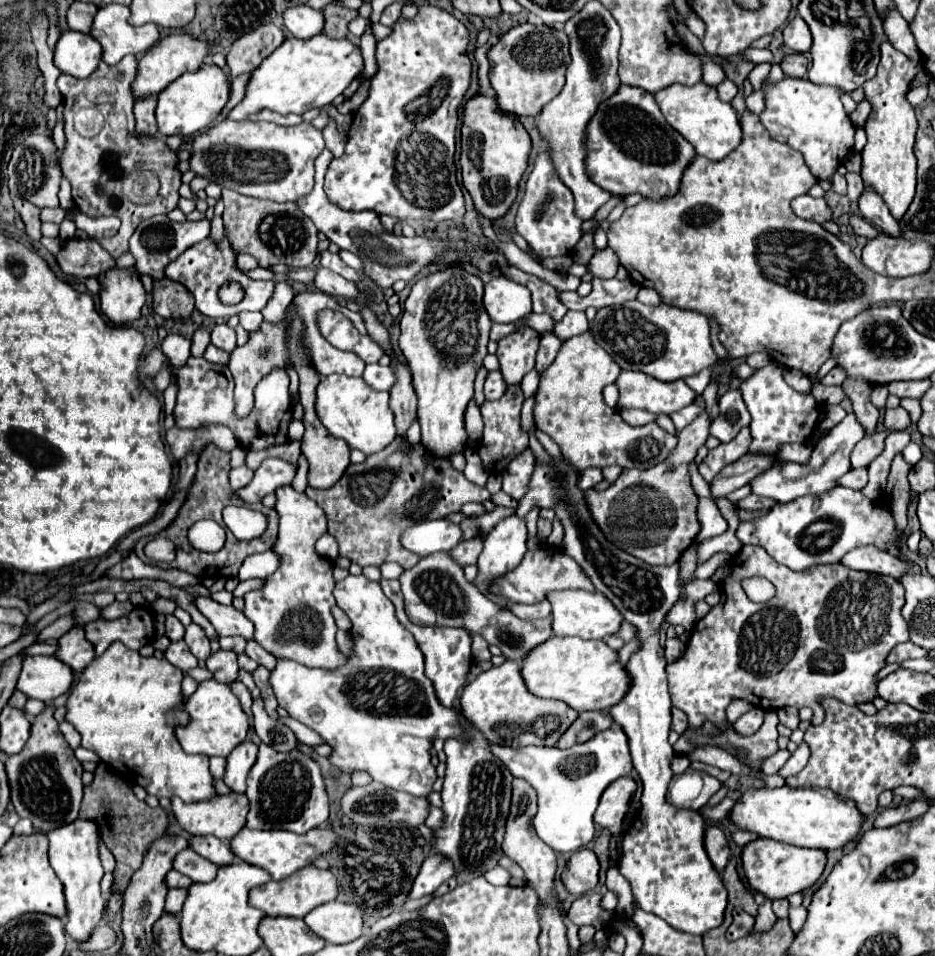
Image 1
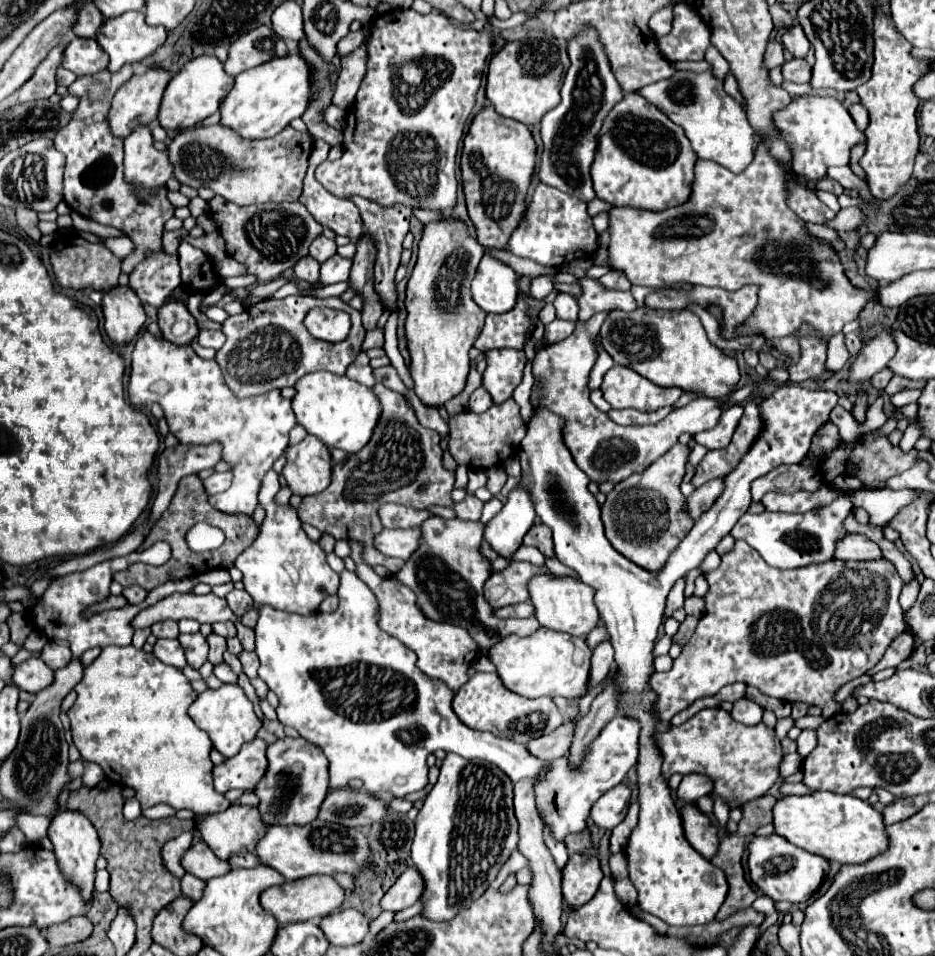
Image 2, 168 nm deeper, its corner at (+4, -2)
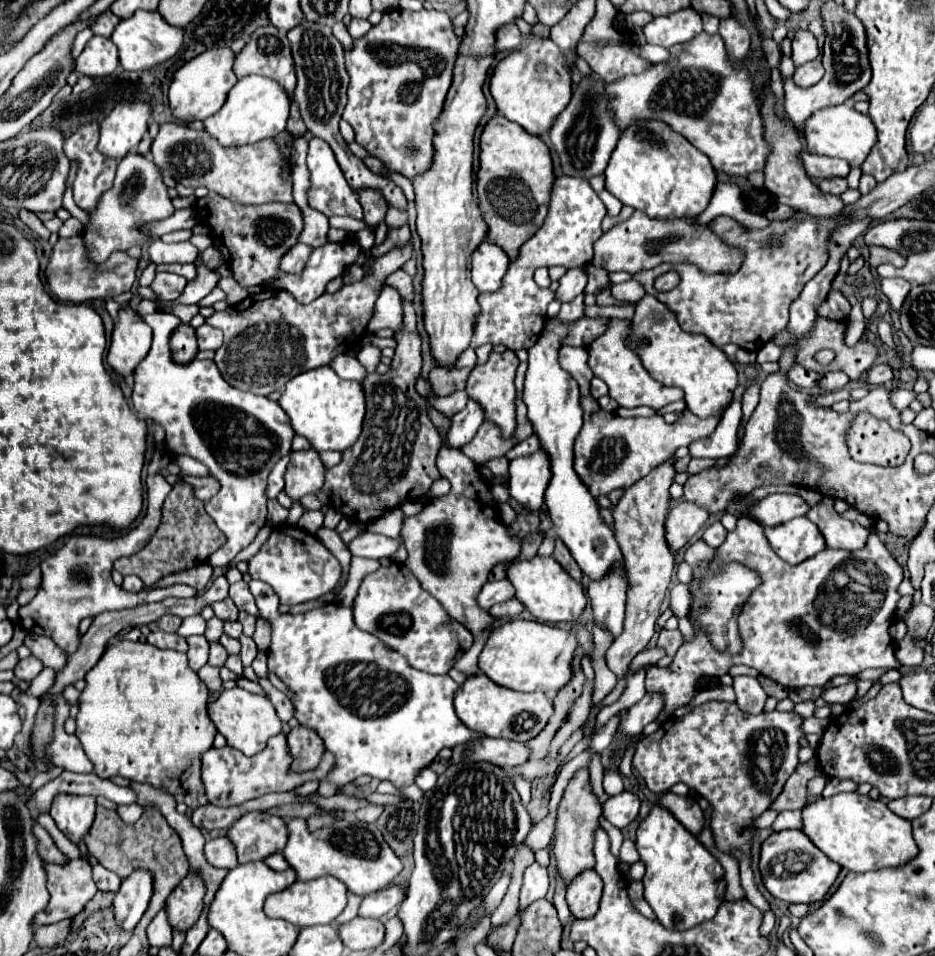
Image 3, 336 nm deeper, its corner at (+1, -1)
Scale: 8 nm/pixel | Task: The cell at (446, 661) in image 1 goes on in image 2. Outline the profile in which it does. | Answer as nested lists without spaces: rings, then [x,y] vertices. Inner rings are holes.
[[[351,543],[351,549],[353,549],[351,559],[357,563],[359,579],[363,583],[367,583],[369,589],[379,599],[379,605],[381,605],[379,627],[383,627],[389,635],[397,637],[403,645],[407,645],[409,649],[413,649],[417,653],[417,657],[419,657],[417,667],[425,675],[429,675],[431,679],[443,681],[453,693],[457,693],[461,689],[461,685],[469,679],[467,677],[469,665],[479,655],[479,647],[473,641],[473,637],[463,627],[455,627],[449,623],[433,623],[433,621],[425,619],[425,615],[421,615],[421,611],[417,609],[415,595],[413,595],[413,591],[409,591],[409,587],[397,583],[395,577],[379,577],[371,567],[365,567],[365,563],[361,563],[361,559],[359,559],[361,547],[357,547],[357,543]],[[467,653],[469,653],[469,663],[467,663]]]

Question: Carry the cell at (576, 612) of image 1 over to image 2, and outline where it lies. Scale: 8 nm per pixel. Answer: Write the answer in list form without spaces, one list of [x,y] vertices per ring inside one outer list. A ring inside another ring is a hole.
[[[545,575],[533,577],[529,581],[529,597],[531,597],[531,603],[535,605],[535,617],[545,629],[587,637],[587,633],[599,623],[599,611],[593,601],[595,597],[593,587],[581,583],[579,579],[573,579],[573,577],[549,579]]]

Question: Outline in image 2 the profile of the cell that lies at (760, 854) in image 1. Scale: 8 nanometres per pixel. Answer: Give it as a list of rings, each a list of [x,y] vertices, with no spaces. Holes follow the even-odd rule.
[[[775,833],[769,837],[753,837],[753,841],[749,843],[747,867],[751,881],[757,885],[759,891],[763,891],[773,901],[789,901],[789,903],[807,901],[829,871],[829,863],[823,857],[799,849]]]

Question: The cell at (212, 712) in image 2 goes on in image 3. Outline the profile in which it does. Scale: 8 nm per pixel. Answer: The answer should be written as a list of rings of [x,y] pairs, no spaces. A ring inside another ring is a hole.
[[[242,688],[224,690],[220,694],[220,698],[208,708],[208,714],[210,714],[210,720],[214,722],[216,730],[228,740],[228,744],[248,756],[262,752],[266,748],[268,738],[282,732],[282,720],[278,718],[270,698],[250,694],[248,690],[242,690]]]

